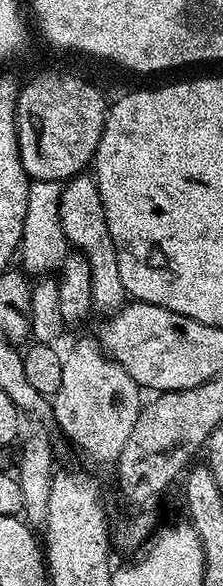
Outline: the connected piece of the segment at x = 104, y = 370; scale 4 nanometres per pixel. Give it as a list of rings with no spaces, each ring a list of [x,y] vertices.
[[[83,338],[71,351],[66,351],[63,359],[61,388],[53,395],[53,422],[81,453],[88,454],[95,462],[114,463],[144,408],[142,396],[141,387],[120,362],[95,338]]]

